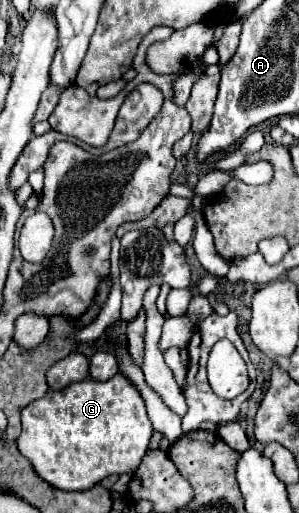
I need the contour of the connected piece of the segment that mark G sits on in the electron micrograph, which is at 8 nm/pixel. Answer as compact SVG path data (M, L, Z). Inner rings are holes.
M117 374L105 382L97 382L93 378L87 378L83 382L69 384L63 390L49 390L43 398L31 402L21 412L23 420L23 432L17 438L19 452L31 460L33 470L41 480L51 484L59 490L89 490L91 486L99 484L103 478L111 474L135 474L141 458L147 452L149 438L153 434L151 422L147 418L145 402L141 394L135 390L135 386L123 376Z

